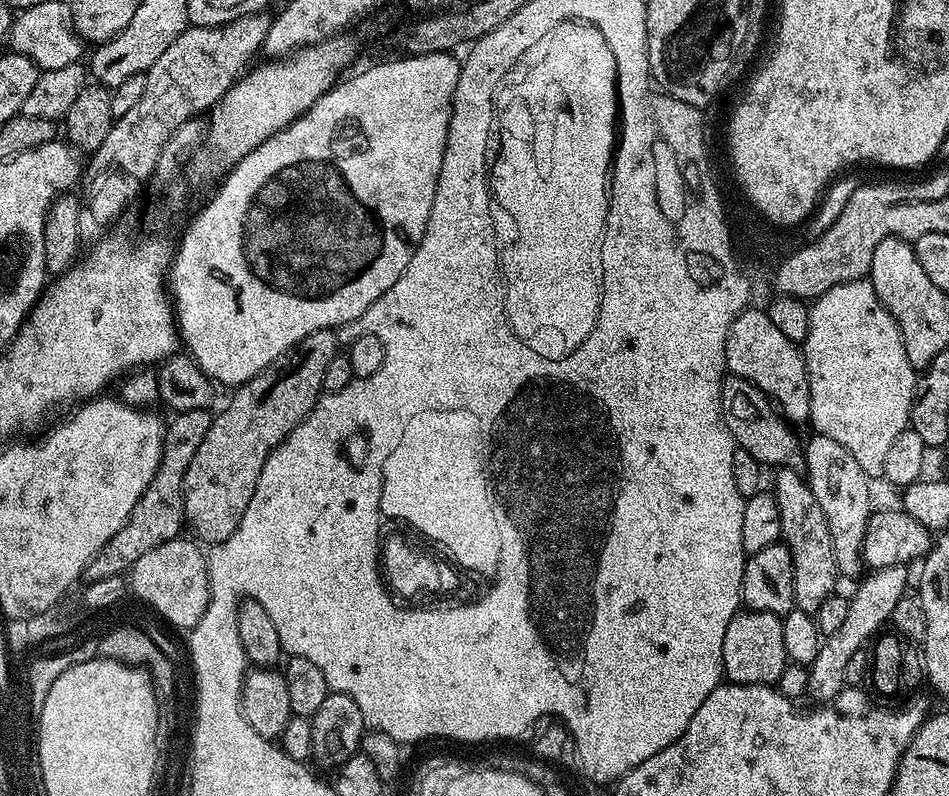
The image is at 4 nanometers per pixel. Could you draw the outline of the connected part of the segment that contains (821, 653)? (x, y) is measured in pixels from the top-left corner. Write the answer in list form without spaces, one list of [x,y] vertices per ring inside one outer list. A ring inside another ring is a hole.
[[[895,564],[889,568],[877,568],[869,571],[859,581],[856,593],[851,593],[848,605],[850,611],[846,613],[842,627],[830,634],[821,643],[818,650],[818,658],[808,668],[808,691],[809,697],[813,696],[816,702],[827,702],[835,698],[844,689],[844,675],[846,665],[850,663],[850,657],[854,655],[854,650],[864,648],[867,640],[879,630],[883,624],[887,625],[894,614],[894,606],[906,595],[904,588],[908,584],[909,569],[903,564]]]

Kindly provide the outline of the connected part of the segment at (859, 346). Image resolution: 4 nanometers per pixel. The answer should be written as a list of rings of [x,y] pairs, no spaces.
[[[871,279],[839,284],[816,299],[808,309],[808,336],[802,342],[802,351],[810,386],[810,424],[826,439],[842,442],[869,478],[879,477],[890,446],[909,427],[918,372],[910,366],[900,327],[880,304]]]

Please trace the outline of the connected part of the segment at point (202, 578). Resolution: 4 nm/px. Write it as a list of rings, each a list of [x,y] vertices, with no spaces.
[[[184,539],[162,542],[162,546],[154,546],[154,550],[142,554],[130,570],[130,592],[168,626],[190,630],[208,605],[208,557],[203,551],[200,553],[199,543]]]

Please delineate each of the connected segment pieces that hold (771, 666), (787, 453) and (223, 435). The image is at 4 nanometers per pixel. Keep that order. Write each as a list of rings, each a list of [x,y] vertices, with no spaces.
[[[737,612],[730,626],[726,626],[726,638],[722,638],[722,662],[724,676],[731,683],[779,685],[782,670],[790,663],[782,642],[781,617],[773,612]]]
[[[731,374],[725,375],[723,384],[720,385],[720,414],[724,425],[730,430],[733,441],[739,447],[746,449],[762,466],[776,464],[780,468],[799,469],[804,462],[804,453],[802,451],[802,440],[792,433],[793,425],[785,420],[783,416],[774,411],[773,405],[758,386],[746,382],[742,378]]]
[[[330,328],[310,334],[292,351],[285,352],[271,368],[239,385],[233,391],[236,393],[232,401],[220,413],[217,411],[213,415],[210,430],[206,430],[206,438],[202,438],[202,446],[198,446],[194,458],[190,458],[190,466],[184,475],[184,519],[187,527],[196,531],[197,541],[215,546],[238,530],[238,522],[242,522],[242,514],[246,514],[246,506],[250,506],[250,498],[254,494],[254,486],[258,486],[258,474],[262,474],[266,458],[307,418],[324,392],[326,366],[330,366],[338,354],[336,335]]]

